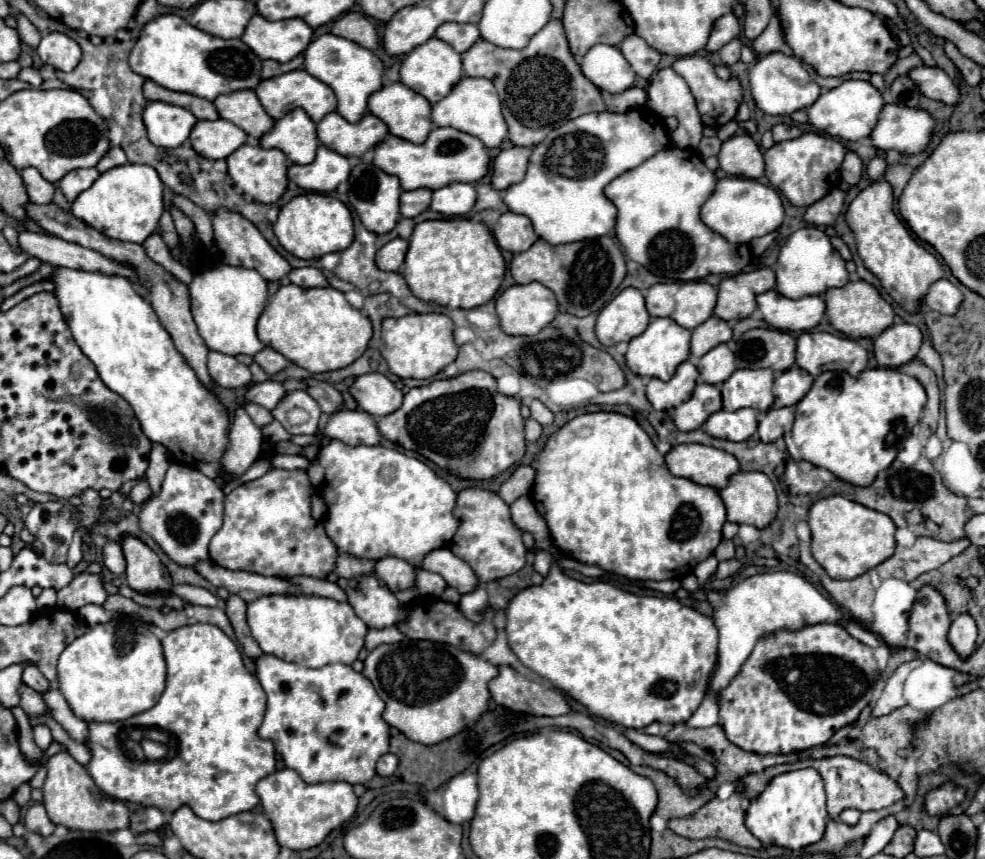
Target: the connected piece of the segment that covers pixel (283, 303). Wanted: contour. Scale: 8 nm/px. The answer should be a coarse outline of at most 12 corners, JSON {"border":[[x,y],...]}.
{"border":[[282,285],[258,339],[310,373],[342,369],[372,323],[334,287]]}

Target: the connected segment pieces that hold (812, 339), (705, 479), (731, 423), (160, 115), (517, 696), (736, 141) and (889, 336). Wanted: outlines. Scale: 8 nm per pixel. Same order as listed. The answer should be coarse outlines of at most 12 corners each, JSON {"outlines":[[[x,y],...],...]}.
{"outlines":[[[802,333],[796,365],[818,377],[866,369],[868,353],[832,333]],[[698,443],[672,447],[676,477],[722,489],[740,471],[734,455]],[[756,409],[718,411],[702,429],[718,439],[746,441],[758,427]],[[170,103],[144,109],[148,139],[180,147],[198,119]],[[500,665],[488,683],[498,705],[530,715],[564,715],[562,691]],[[748,133],[722,143],[726,175],[758,179],[764,173],[760,147]],[[900,322],[874,339],[880,365],[900,367],[918,355],[920,329]]]}

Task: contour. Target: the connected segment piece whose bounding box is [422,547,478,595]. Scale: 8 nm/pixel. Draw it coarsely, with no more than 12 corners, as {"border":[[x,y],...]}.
{"border":[[446,547],[434,549],[422,569],[442,575],[462,595],[478,587],[470,565]]}

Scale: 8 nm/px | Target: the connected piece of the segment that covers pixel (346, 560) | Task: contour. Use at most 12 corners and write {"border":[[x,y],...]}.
{"border":[[338,553],[334,573],[350,579],[372,575],[368,559]]}

